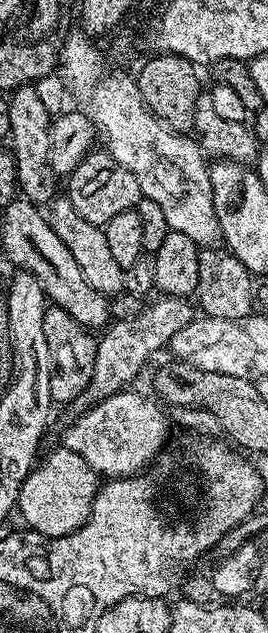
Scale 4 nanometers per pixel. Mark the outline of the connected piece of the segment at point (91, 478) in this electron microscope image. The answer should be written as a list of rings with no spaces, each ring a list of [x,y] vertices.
[[[64,446],[54,448],[46,457],[41,457],[40,463],[33,467],[28,474],[26,481],[20,486],[19,498],[16,507],[17,515],[22,515],[22,520],[27,529],[31,532],[38,532],[41,536],[67,536],[72,534],[90,517],[92,502],[96,498],[100,487],[99,473],[95,472],[80,454],[68,450]]]

